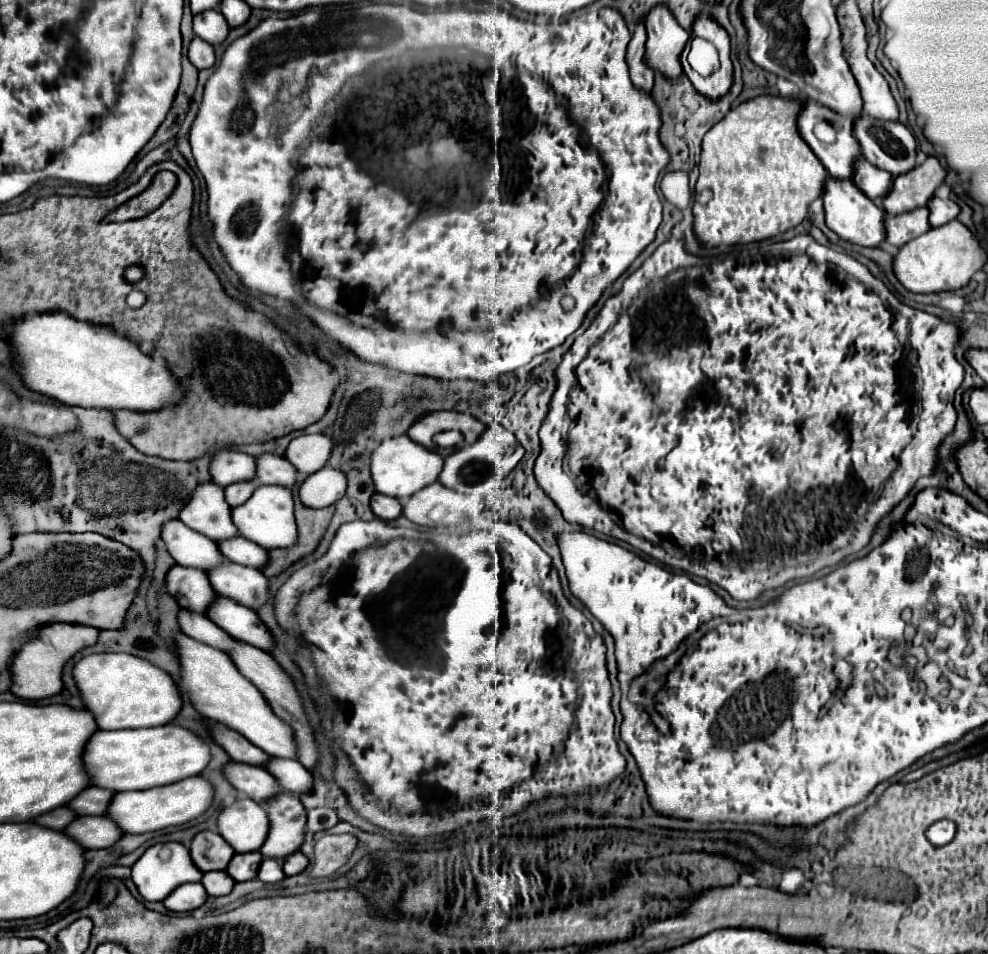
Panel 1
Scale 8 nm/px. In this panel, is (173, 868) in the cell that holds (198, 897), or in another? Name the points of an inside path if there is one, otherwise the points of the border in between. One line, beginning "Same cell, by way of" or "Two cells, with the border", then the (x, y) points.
Two cells, with the border (163, 901), (175, 888), (183, 884), (200, 882)

